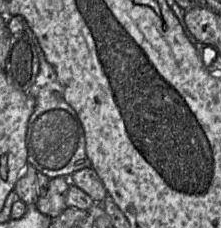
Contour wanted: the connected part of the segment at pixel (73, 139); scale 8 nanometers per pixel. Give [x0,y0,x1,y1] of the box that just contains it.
[26,46,91,179]

